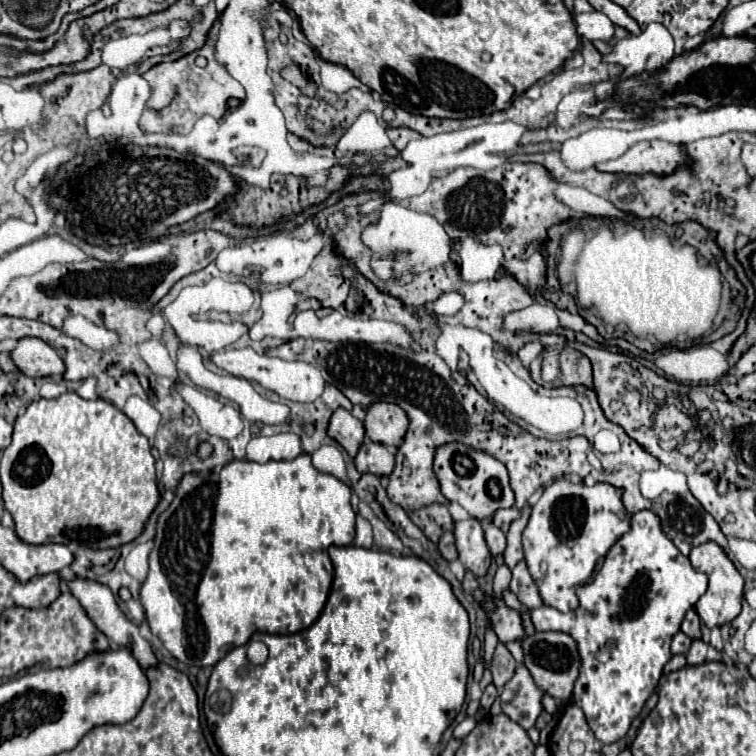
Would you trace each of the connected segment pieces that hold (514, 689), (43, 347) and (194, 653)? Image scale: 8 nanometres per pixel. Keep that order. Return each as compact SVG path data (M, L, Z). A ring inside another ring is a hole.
M519 663L515 675L501 689L501 709L523 729L531 729L543 711L543 695L545 693L535 685L529 669Z
M23 337L17 341L17 347L9 353L13 363L27 377L61 377L65 365L59 353L37 337Z
M303 453L291 461L267 461L267 463L231 461L219 473L211 473L205 479L201 475L189 473L189 477L183 477L183 481L177 489L177 495L173 499L173 505L169 505L169 509L157 521L155 547L149 555L149 575L141 587L141 605L145 609L147 623L151 625L151 631L161 639L165 649L175 659L179 659L187 665L199 665L199 667L215 665L233 647L249 641L249 637L257 631L277 633L277 635L305 631L319 617L319 613L327 601L331 581L333 581L333 575L331 575L333 565L327 555L329 545L351 545L353 537L355 537L355 511L351 507L349 485L335 479L333 475L317 471L311 463L309 453Z

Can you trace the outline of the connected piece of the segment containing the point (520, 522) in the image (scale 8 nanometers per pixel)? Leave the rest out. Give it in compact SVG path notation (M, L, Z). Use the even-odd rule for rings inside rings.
M523 507L521 509L521 515L519 519L513 521L513 525L509 527L507 531L507 549L505 549L505 565L509 569L513 569L513 565L517 565L521 559L523 559L523 547L521 547L521 533L527 525L527 519L529 519L529 513L531 513L531 507Z

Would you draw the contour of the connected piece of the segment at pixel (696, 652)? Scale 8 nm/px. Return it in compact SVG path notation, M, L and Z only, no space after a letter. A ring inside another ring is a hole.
M695 639L691 643L691 649L687 651L687 665L701 665L701 663L707 663L707 661L723 661L723 657L709 643Z

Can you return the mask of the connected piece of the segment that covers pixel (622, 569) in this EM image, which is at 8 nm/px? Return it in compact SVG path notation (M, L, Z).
M645 509L631 517L631 531L613 543L597 575L589 583L579 585L579 609L561 613L543 605L531 611L531 619L537 631L563 631L577 641L581 653L581 673L575 681L573 703L583 709L589 727L601 743L615 743L627 735L633 719L641 713L645 701L655 691L663 665L671 659L671 637L679 631L685 613L695 607L705 589L707 575L693 569L689 557L681 555L673 541L663 533L661 519L653 511Z

